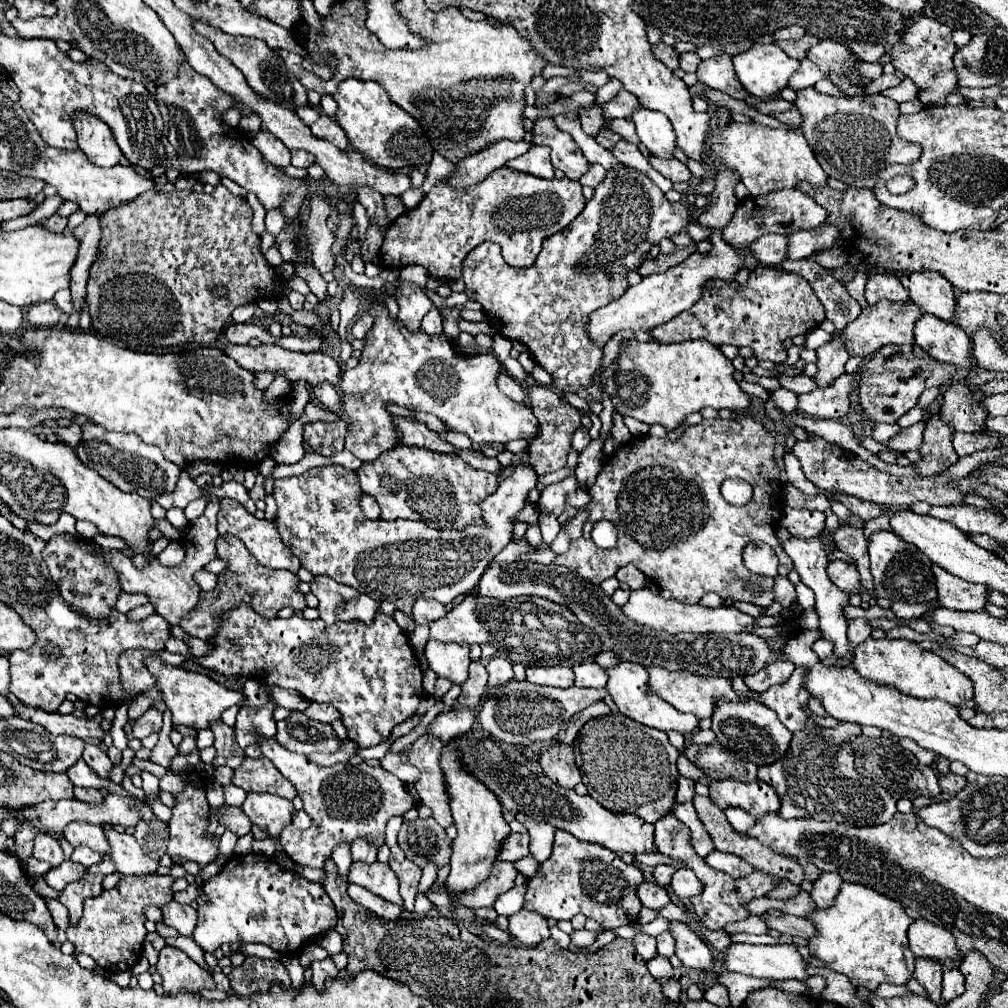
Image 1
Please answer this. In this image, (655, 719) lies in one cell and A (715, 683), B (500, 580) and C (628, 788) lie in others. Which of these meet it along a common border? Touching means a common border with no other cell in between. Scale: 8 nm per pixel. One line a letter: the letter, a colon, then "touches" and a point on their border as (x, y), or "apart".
A: touches (666, 701)
B: touches (634, 662)
C: touches (640, 723)

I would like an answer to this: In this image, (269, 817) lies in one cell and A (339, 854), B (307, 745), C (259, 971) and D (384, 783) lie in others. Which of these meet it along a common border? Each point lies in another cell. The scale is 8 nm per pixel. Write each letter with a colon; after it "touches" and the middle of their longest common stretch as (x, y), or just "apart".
A: apart
B: apart
C: apart
D: touches (282, 829)

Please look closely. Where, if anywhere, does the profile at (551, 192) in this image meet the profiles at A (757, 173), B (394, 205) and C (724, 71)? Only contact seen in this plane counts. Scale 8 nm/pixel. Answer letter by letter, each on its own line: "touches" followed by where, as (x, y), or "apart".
A: apart
B: touches (398, 216)
C: apart

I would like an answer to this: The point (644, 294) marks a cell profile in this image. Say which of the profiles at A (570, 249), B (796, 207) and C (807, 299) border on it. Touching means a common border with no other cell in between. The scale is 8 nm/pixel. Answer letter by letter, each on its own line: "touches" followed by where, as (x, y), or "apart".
A: touches (597, 309)
B: touches (728, 243)
C: touches (694, 302)

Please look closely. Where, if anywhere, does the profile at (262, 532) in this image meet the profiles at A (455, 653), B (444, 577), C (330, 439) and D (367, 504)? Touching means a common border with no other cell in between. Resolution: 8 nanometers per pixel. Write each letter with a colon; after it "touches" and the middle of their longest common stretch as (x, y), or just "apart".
A: apart
B: touches (287, 545)
C: apart
D: apart

